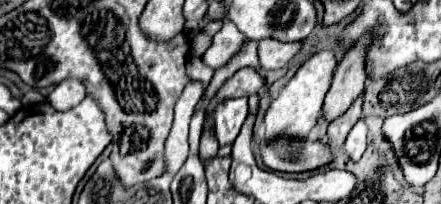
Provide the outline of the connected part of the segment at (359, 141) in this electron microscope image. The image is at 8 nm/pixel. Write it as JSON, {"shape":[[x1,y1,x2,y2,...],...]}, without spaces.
{"shape":[[359,120,353,130,349,132,347,140,345,140,345,152,351,160,359,160,367,148,367,126,363,124,363,120]]}

